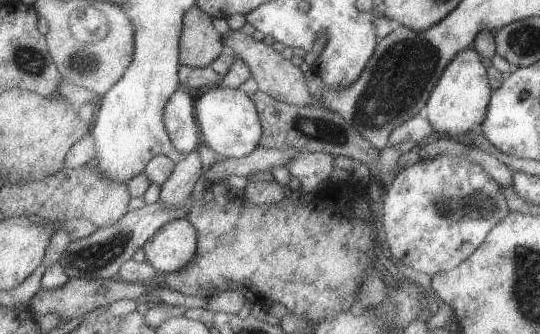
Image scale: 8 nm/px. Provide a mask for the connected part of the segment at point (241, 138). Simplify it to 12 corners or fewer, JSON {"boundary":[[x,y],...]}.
{"boundary":[[208,87],[194,102],[200,141],[222,158],[260,142],[250,97]]}

